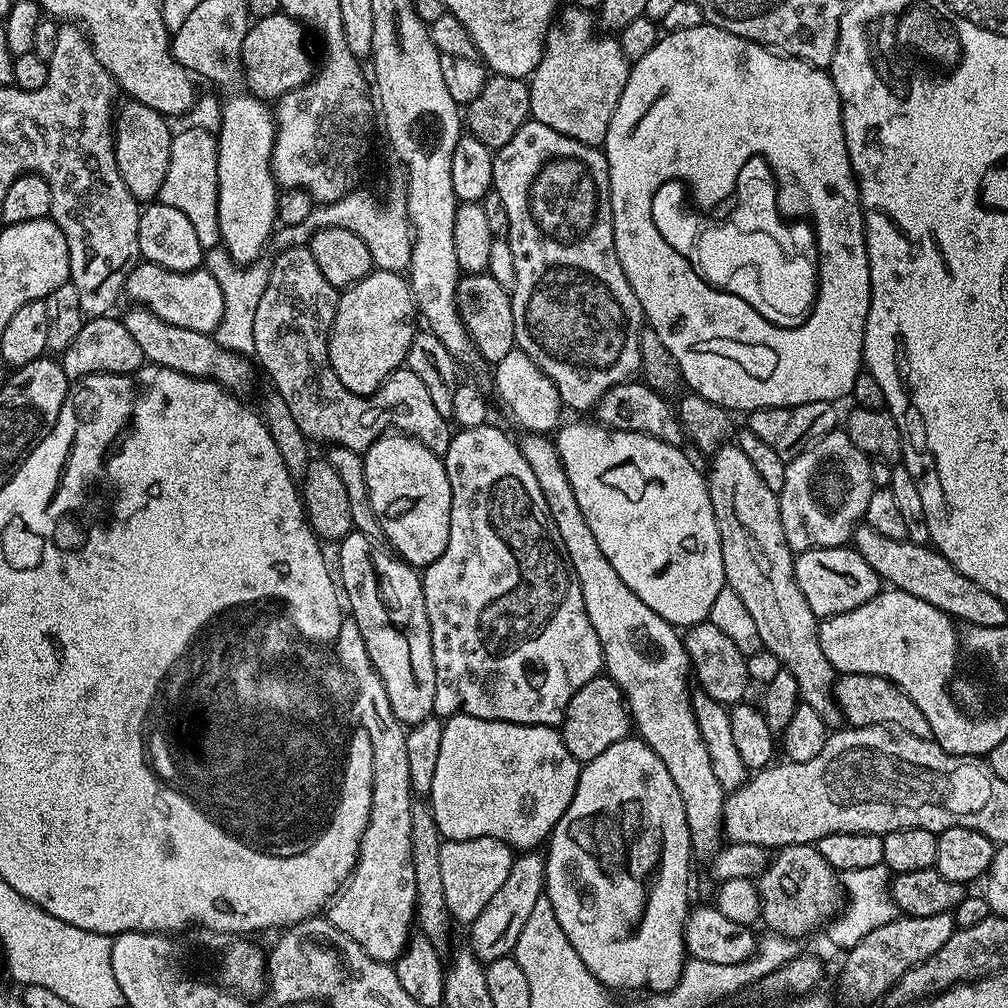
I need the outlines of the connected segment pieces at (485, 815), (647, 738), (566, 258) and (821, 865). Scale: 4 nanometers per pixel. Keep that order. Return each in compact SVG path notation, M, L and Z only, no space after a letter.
M462 715L447 717L443 721L443 725L442 744L438 746L438 762L434 766L434 782L430 793L434 822L438 826L441 837L444 840L469 840L470 838L489 836L495 840L501 840L503 844L507 844L513 850L539 849L551 836L554 826L560 821L562 814L566 814L566 806L570 806L570 802L574 798L574 790L578 786L582 767L581 761L575 760L570 754L570 750L566 750L564 741L560 739L559 731L547 724L515 724L514 722Z
M524 434L521 437L518 440L520 453L524 455L526 462L530 462L530 470L534 470L534 478L538 478L538 486L542 490L542 498L546 498L546 506L550 506L550 518L554 518L554 526L558 526L558 534L562 534L562 542L566 546L566 554L570 554L570 566L574 566L574 574L578 578L578 586L582 590L582 602L586 606L586 614L590 618L590 626L594 626L594 634L598 634L598 642L604 651L603 671L622 690L624 700L627 701L628 709L632 713L635 731L640 731L637 732L639 739L648 744L650 750L654 750L654 754L658 754L658 758L662 758L662 766L666 766L666 771L670 774L670 778L674 778L674 786L678 786L678 798L682 798L682 803L685 806L686 822L688 823L690 842L692 843L695 859L697 861L698 859L704 860L704 862L711 861L712 857L720 851L726 840L724 834L724 801L726 793L718 782L718 778L714 776L714 766L710 764L710 753L706 751L706 742L702 742L702 734L698 730L698 722L694 718L694 710L692 709L694 692L693 689L688 689L688 680L690 684L690 665L681 633L673 625L667 624L661 616L654 614L654 610L650 610L650 606L646 606L646 602L642 602L642 598L638 598L638 594L634 594L634 590L630 590L630 586L626 586L626 582L622 582L622 578L618 578L618 573L615 572L614 566L610 566L606 554L602 554L602 550L598 547L598 541L596 541L593 532L590 530L590 525L588 525L586 518L582 515L582 509L579 508L578 502L574 502L574 488L570 486L570 480L566 478L566 470L562 466L555 443L544 434Z
M529 118L506 142L506 146L495 149L494 178L492 187L506 205L508 219L507 241L510 254L514 254L514 286L510 289L512 309L514 310L514 338L516 348L529 356L545 374L556 384L561 405L565 409L573 408L576 412L595 409L597 402L614 386L627 384L640 371L640 331L646 327L644 311L638 302L638 294L630 290L630 282L626 282L626 270L622 270L622 262L618 262L618 250L614 246L614 222L612 207L608 193L608 159L600 148L592 148L588 144L578 142L574 138L566 138L566 134L558 134L558 130L550 130L550 126L542 126L542 122Z
M810 844L779 849L769 859L768 867L760 873L756 889L760 895L763 927L793 938L804 938L815 928L823 929L840 912L846 900L836 869Z

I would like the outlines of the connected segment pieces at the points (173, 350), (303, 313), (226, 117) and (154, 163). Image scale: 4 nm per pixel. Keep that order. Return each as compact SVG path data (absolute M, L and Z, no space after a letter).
M132 306L129 309L129 312L123 313L122 316L126 331L133 336L134 342L138 342L148 364L178 370L187 376L197 376L199 380L213 380L221 388L227 388L236 394L243 393L243 388L251 382L253 361L247 356L240 356L237 352L225 350L218 344L215 335L174 326L155 316L149 308Z
M307 246L286 248L275 254L276 261L271 261L268 270L266 290L262 290L262 299L254 314L254 360L259 367L260 364L264 367L265 374L272 379L271 387L280 395L282 402L286 402L294 422L298 422L298 430L302 430L309 441L325 440L325 445L349 448L361 454L367 452L379 436L395 430L414 437L430 451L443 454L450 446L454 428L449 417L438 414L418 374L407 370L392 372L388 375L388 381L372 396L359 396L342 386L328 361L328 335L334 322L338 290L326 282L322 270L318 270L318 262L314 262L314 254L310 254Z
M254 95L232 96L220 112L220 132L217 144L217 222L220 227L220 244L233 264L255 264L261 259L264 243L269 243L277 227L276 198L278 185L272 173L272 151L276 137L274 112L265 101Z
M124 103L119 105L115 113L112 133L118 174L122 174L122 182L126 190L130 190L130 194L137 202L152 202L157 199L159 191L162 190L162 182L164 182L166 170L170 165L174 128L168 125L171 123L158 110L145 104Z

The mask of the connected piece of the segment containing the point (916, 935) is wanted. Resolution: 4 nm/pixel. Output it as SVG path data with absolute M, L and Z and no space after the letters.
M952 912L934 914L930 918L918 918L917 916L905 916L900 914L896 919L887 922L884 926L879 926L876 930L871 930L870 934L862 938L853 948L849 949L844 956L844 965L840 968L840 996L844 1000L853 1000L856 1004L868 1004L871 1000L876 1000L885 995L892 985L897 984L916 964L926 962L930 954L942 950L946 943L946 938L950 938L957 929Z

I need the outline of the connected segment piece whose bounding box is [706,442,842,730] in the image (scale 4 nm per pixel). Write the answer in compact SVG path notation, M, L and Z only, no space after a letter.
M729 442L721 444L717 452L711 453L712 465L706 468L710 506L714 506L714 522L718 522L718 534L722 542L722 566L724 567L724 583L742 598L746 610L750 610L758 630L763 651L774 654L778 658L781 669L794 674L798 682L800 699L815 710L822 718L822 722L829 730L841 727L842 717L840 707L836 705L835 686L838 673L830 666L830 658L822 654L820 641L820 625L818 618L810 610L806 598L802 598L802 590L798 590L798 582L794 574L796 565L794 553L788 547L786 538L782 534L780 521L780 497L777 492L770 490L758 470L754 470L750 458L741 450L739 443Z

